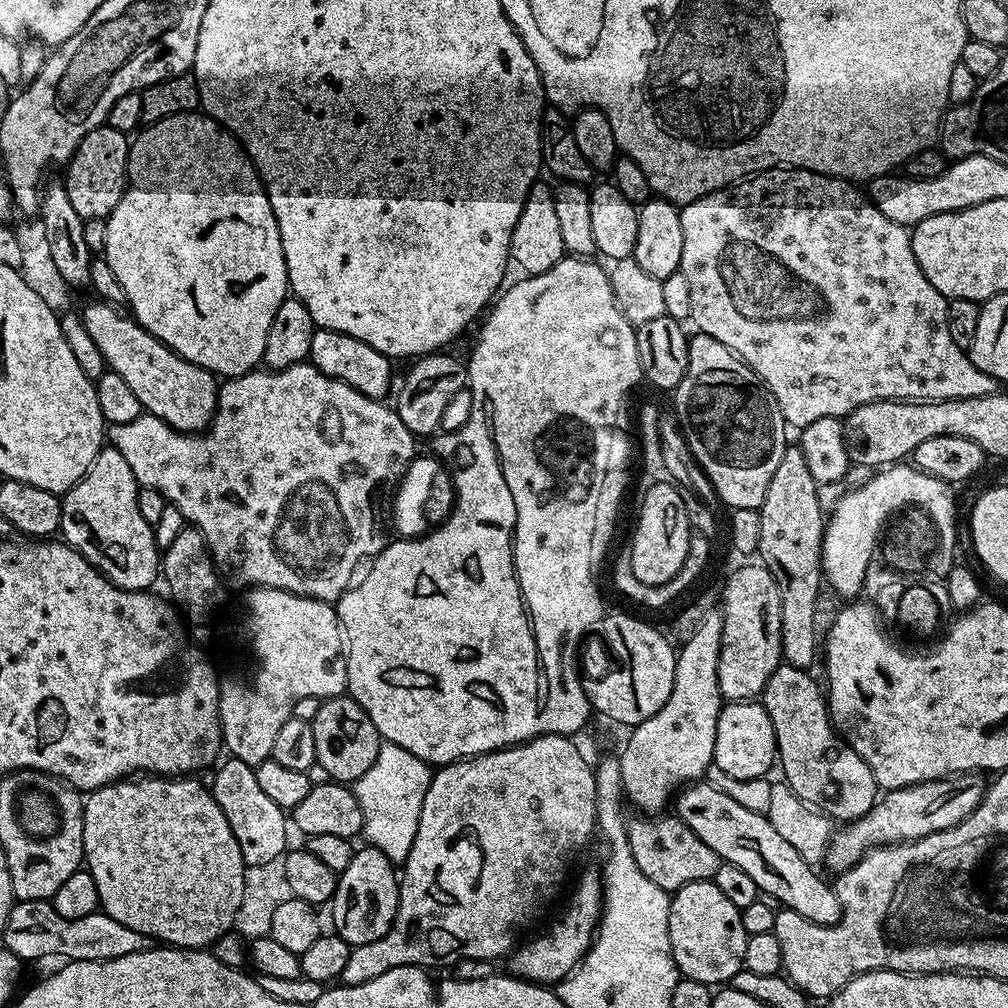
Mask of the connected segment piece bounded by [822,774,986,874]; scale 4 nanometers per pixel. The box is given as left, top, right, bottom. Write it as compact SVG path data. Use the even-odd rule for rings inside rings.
M957 774L943 780L927 780L885 791L865 816L847 821L833 831L825 848L823 867L828 867L832 874L839 874L850 870L865 852L871 852L874 848L902 844L905 840L917 840L935 832L950 830L974 814L985 791L986 780L980 774Z

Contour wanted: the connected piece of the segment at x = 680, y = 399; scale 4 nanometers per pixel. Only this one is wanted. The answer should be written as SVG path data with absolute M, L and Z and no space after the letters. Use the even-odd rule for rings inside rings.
M697 331L688 338L688 369L674 390L674 415L693 461L716 488L729 509L759 509L766 486L782 462L786 447L784 415L770 390L740 357L718 338Z

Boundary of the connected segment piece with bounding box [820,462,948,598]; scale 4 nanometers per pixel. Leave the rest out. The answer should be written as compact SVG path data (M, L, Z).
M896 462L883 470L865 484L849 487L834 506L824 525L824 541L820 551L820 567L826 584L837 592L840 598L856 598L865 587L870 575L868 567L872 564L872 556L877 555L880 542L880 531L884 516L896 508L896 504L908 501L910 494L930 494L932 500L944 500L946 480L939 480L926 474L921 468L908 462Z

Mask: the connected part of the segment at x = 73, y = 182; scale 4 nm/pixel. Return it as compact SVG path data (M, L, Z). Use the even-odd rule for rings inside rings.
M107 126L90 130L86 138L77 146L72 159L67 161L68 168L62 173L66 195L74 205L74 210L85 221L90 218L107 218L118 206L128 183L128 150L130 140L127 135Z

